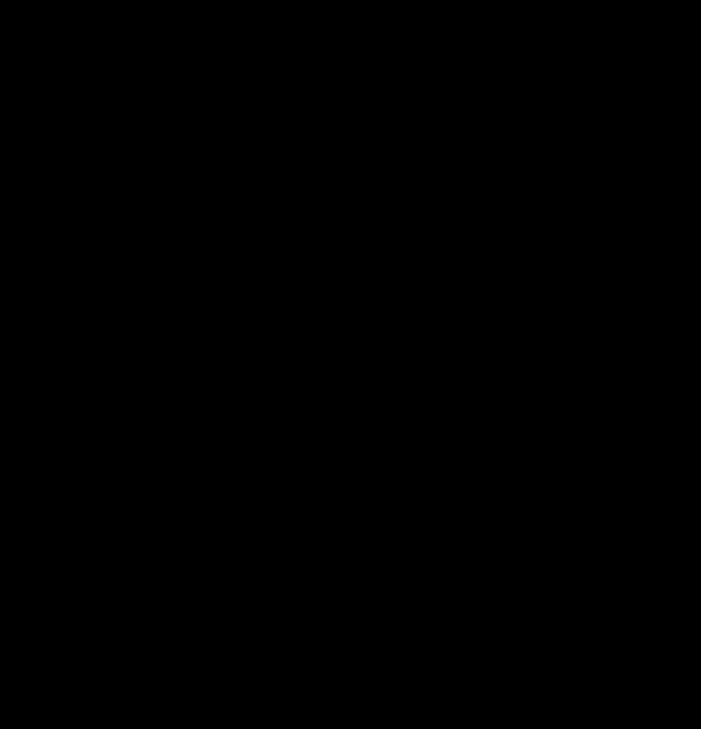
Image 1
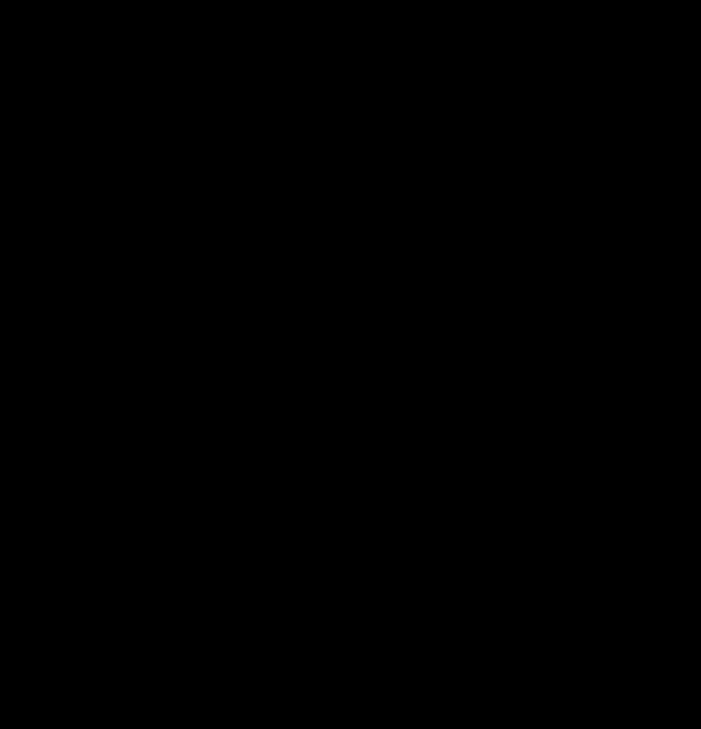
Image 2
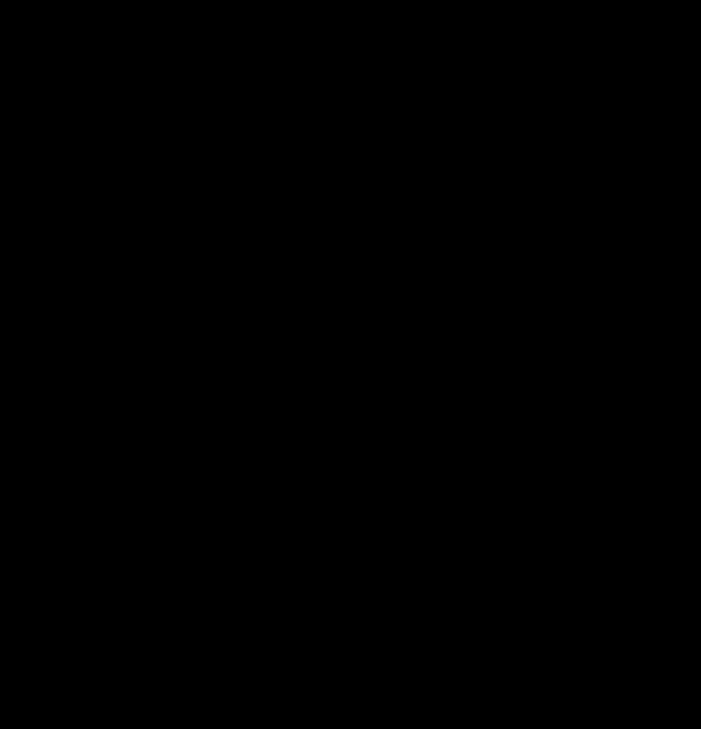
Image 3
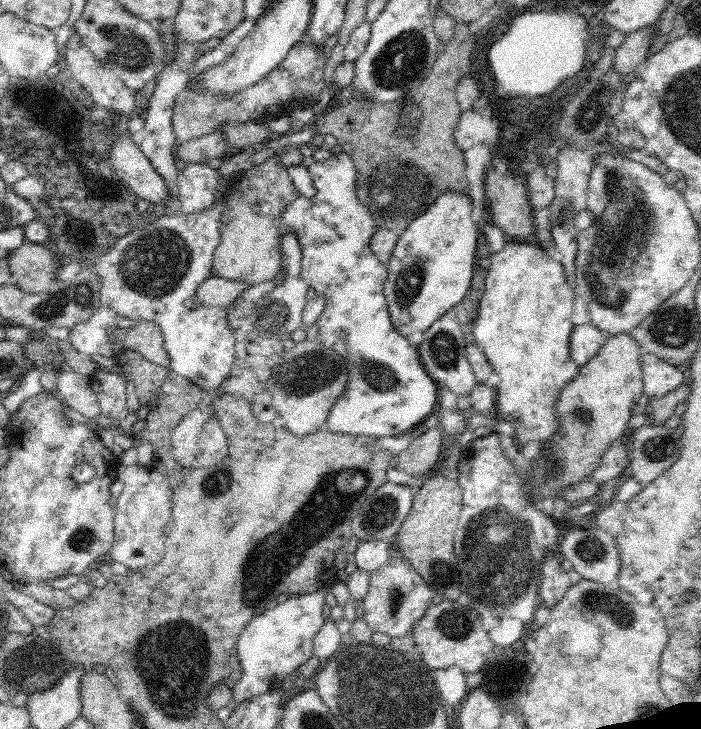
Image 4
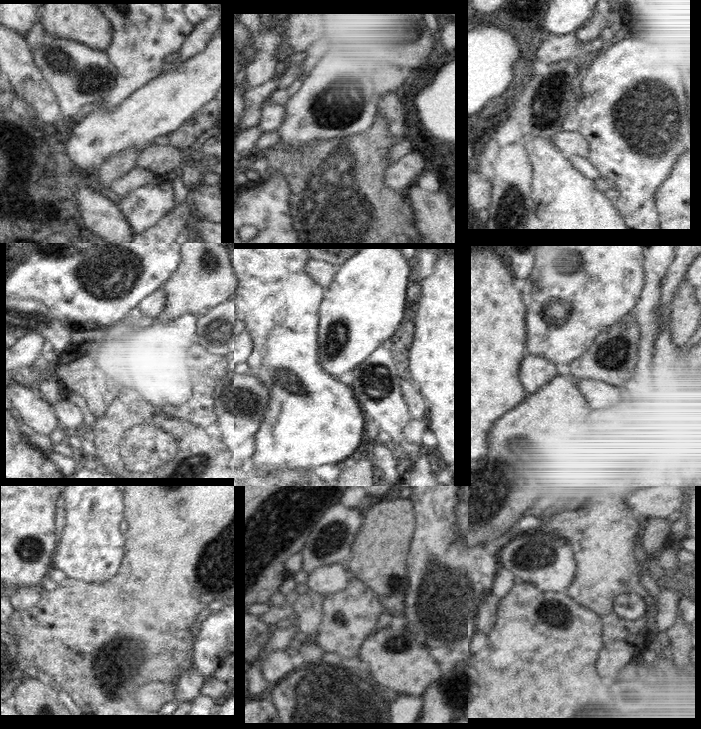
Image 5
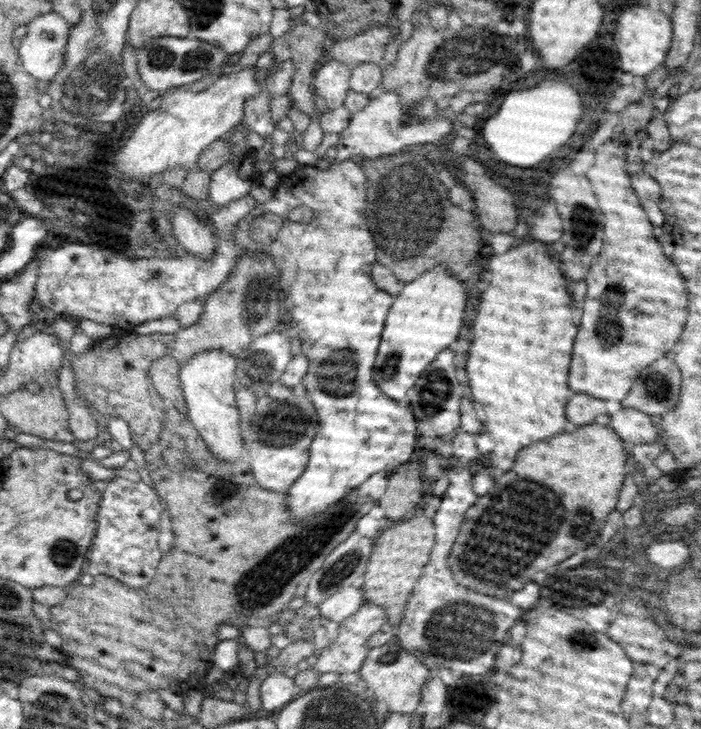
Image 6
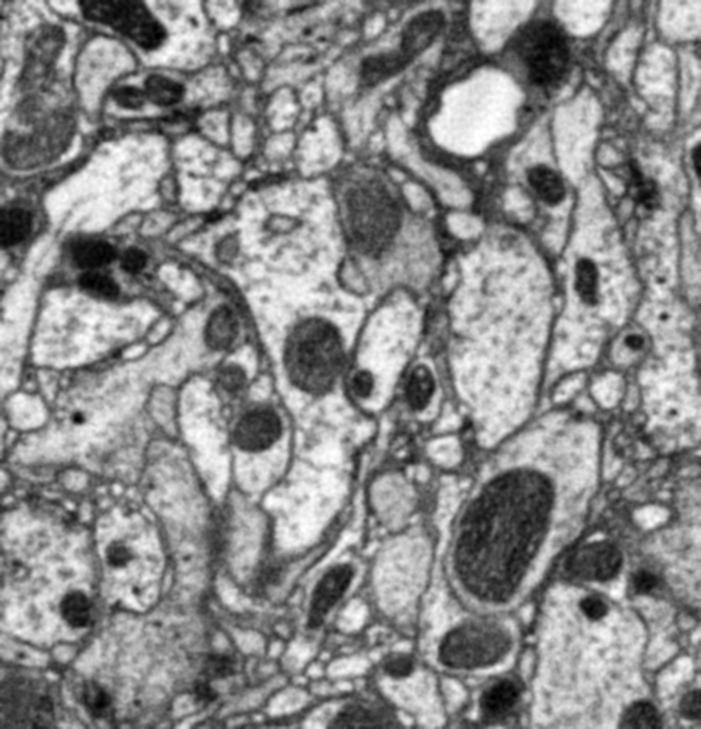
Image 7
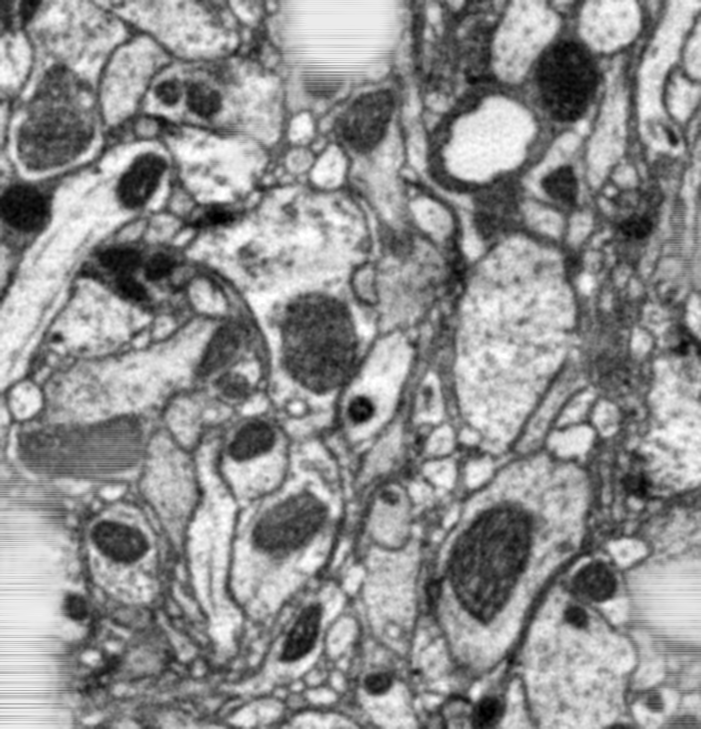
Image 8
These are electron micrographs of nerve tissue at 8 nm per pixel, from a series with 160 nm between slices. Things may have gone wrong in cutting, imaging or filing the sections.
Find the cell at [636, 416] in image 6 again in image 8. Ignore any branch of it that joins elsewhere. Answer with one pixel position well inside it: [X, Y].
[608, 418]

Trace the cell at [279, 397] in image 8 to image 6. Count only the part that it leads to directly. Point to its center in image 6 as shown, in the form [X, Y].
[341, 321]

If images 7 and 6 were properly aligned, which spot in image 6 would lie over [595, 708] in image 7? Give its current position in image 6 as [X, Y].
[567, 727]

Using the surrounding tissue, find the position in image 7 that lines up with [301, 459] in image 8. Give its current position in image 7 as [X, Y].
[299, 453]

